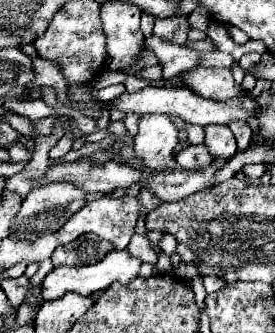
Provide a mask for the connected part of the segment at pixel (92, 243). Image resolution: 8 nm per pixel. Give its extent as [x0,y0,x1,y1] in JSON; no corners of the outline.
[52,233,112,267]

